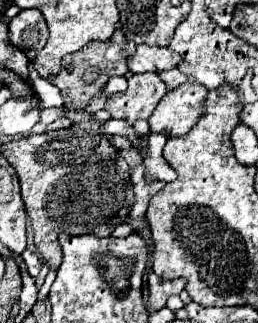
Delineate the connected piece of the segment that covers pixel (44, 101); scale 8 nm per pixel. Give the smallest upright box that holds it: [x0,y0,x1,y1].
[30,65,62,109]

